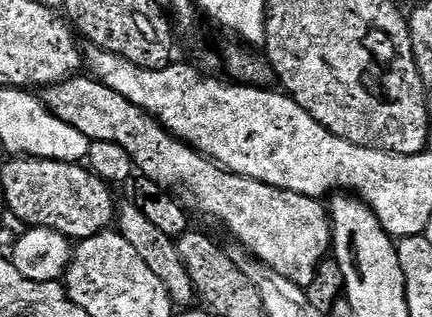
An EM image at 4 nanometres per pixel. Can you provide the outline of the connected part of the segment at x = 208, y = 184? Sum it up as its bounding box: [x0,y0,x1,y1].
[41,76,331,288]

